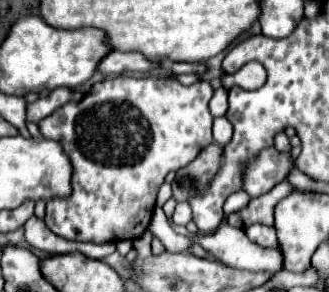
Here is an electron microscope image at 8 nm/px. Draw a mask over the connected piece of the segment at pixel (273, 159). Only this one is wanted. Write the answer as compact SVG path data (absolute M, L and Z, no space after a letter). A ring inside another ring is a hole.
M275 147L265 149L261 151L261 157L247 165L243 191L247 191L251 197L261 197L263 193L269 193L269 189L273 189L277 183L287 181L287 175L293 167L295 159L291 153L281 153Z

